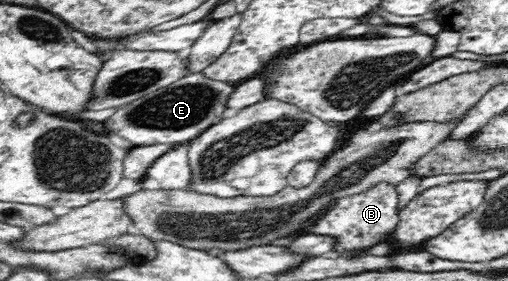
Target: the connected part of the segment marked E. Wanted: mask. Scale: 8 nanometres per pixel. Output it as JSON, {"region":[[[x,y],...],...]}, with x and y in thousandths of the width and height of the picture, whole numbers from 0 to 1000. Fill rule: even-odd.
{"region":[[[374,260],[368,274],[317,310],[299,335],[222,388],[217,427],[203,434],[222,480],[258,502],[262,520],[291,520],[323,509],[362,512],[392,488],[404,459],[431,438],[451,395],[449,363],[461,299],[415,285],[400,260]]]}

